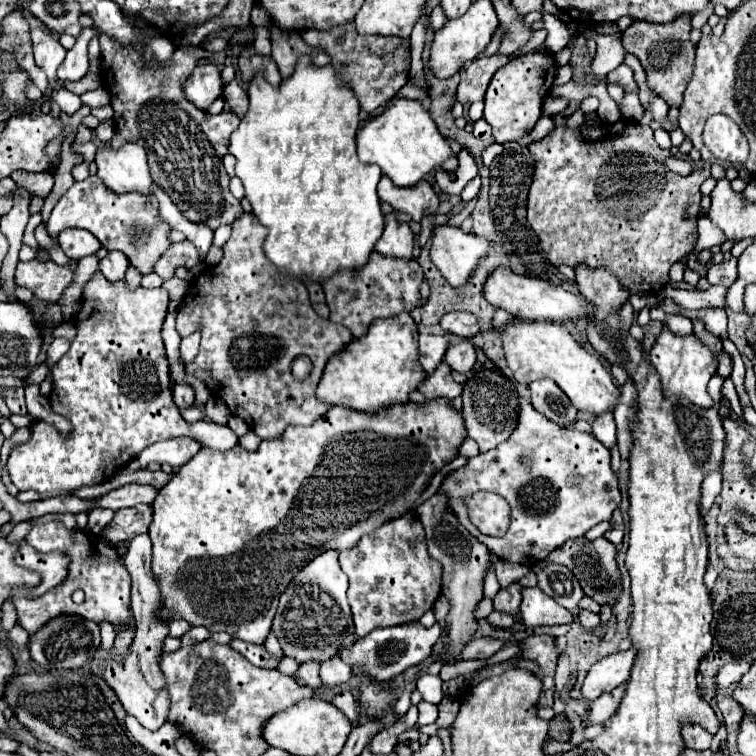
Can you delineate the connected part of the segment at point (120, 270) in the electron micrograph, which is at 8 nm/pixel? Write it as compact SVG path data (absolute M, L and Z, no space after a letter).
M108 252L108 256L104 260L100 260L100 268L98 268L108 282L118 282L124 280L124 274L128 270L128 258L122 256L122 252Z

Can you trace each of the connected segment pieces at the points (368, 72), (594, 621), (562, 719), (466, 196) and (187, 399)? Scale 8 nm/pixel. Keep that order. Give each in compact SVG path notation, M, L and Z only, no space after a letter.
M354 22L328 30L304 30L302 36L306 44L326 48L336 72L350 76L350 88L356 92L360 108L366 112L374 112L386 100L394 98L398 90L408 82L410 50L406 40L398 36L362 36L356 32Z
M580 610L580 614L578 614L578 622L582 624L582 628L586 628L586 630L590 632L590 630L598 628L598 624L600 624L600 616L598 616L598 614L592 614L592 612L588 612L588 610Z
M556 714L556 718L550 720L550 732L548 732L548 736L552 740L568 742L570 740L570 732L572 732L572 724L568 722L566 714Z
M478 175L465 186L464 190L460 195L461 206L457 208L456 206L454 207L454 214L459 213L466 203L468 203L469 201L471 201L477 196L477 194L479 193L480 187L481 187L481 178Z
M176 384L174 386L174 402L178 408L188 408L194 402L194 388L190 384Z

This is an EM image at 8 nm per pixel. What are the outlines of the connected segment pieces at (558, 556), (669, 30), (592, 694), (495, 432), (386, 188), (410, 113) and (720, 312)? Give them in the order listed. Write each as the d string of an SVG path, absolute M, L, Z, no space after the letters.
M586 538L568 540L564 546L556 548L554 552L550 552L546 562L562 564L562 566L570 568L574 572L574 576L578 578L584 594L590 596L592 600L596 600L600 606L606 606L606 604L614 606L620 600L622 576L620 576L618 564L616 564L616 548L606 538L598 538L594 542L588 542Z
M678 16L678 20L672 20L670 24L652 24L636 20L628 30L622 32L626 52L632 52L640 60L640 64L646 68L650 90L660 94L660 98L664 98L668 106L682 104L682 94L694 70L696 44L690 42L690 30L690 16Z
M634 646L616 654L610 654L606 658L602 658L600 662L596 662L582 686L582 694L586 700L596 700L600 694L614 690L616 686L620 686L622 682L626 682L630 678L630 670L634 664Z
M488 362L474 378L470 378L464 384L464 392L462 392L462 400L464 400L462 414L466 420L466 430L468 430L468 436L478 442L480 452L488 452L496 448L500 442L508 440L518 422L518 402L510 394L512 382L500 376L498 372L494 372L492 366L494 364Z
M382 176L378 184L378 196L382 202L388 202L394 210L410 214L414 222L422 220L422 212L426 208L430 210L430 214L436 214L440 204L434 188L426 180L418 184L418 188L394 188L394 184L390 184L390 180Z
M394 98L392 104L374 120L366 122L356 136L358 158L366 164L378 164L396 186L414 186L432 170L438 170L450 158L448 140L438 132L430 112L420 100Z
M704 308L696 312L691 311L687 317L692 320L696 317L703 321L707 330L717 337L728 336L728 319L724 308Z

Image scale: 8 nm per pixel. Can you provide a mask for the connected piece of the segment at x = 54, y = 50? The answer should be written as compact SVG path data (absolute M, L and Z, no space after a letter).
M32 28L32 46L34 46L34 60L36 66L40 66L46 74L50 84L56 82L56 70L62 64L66 50L62 48L62 44L58 42L58 36L42 30L42 28Z

